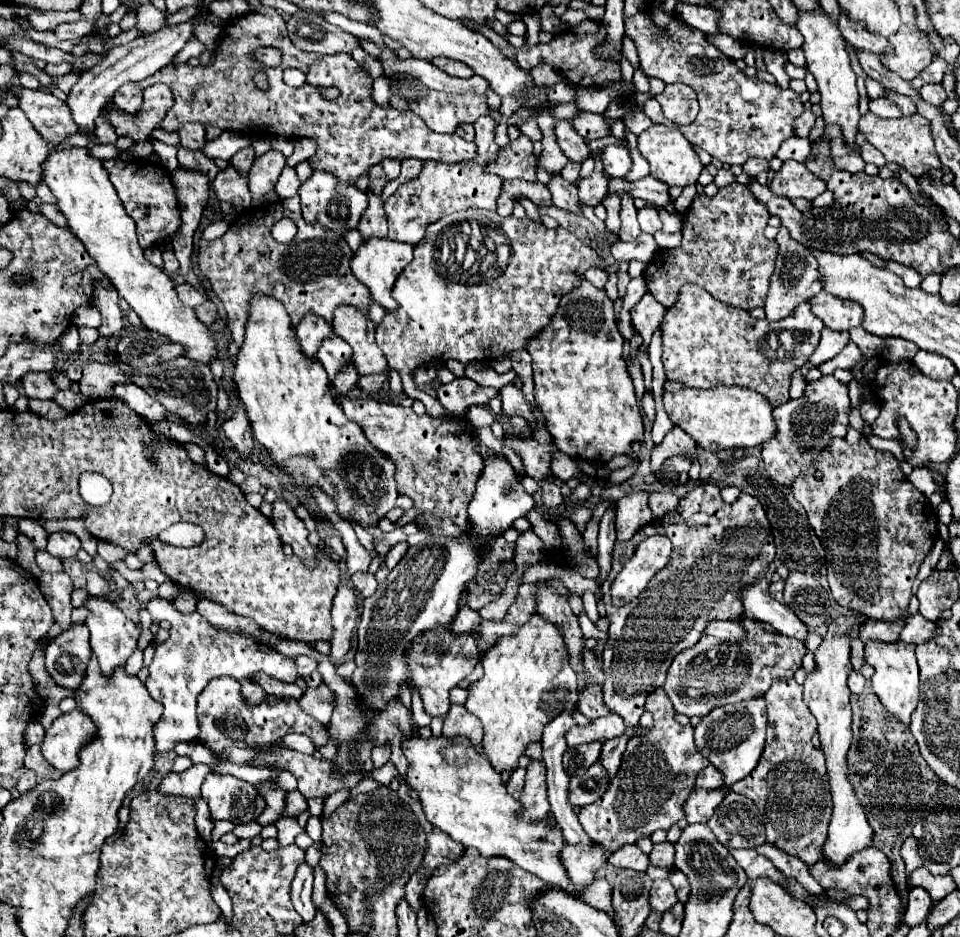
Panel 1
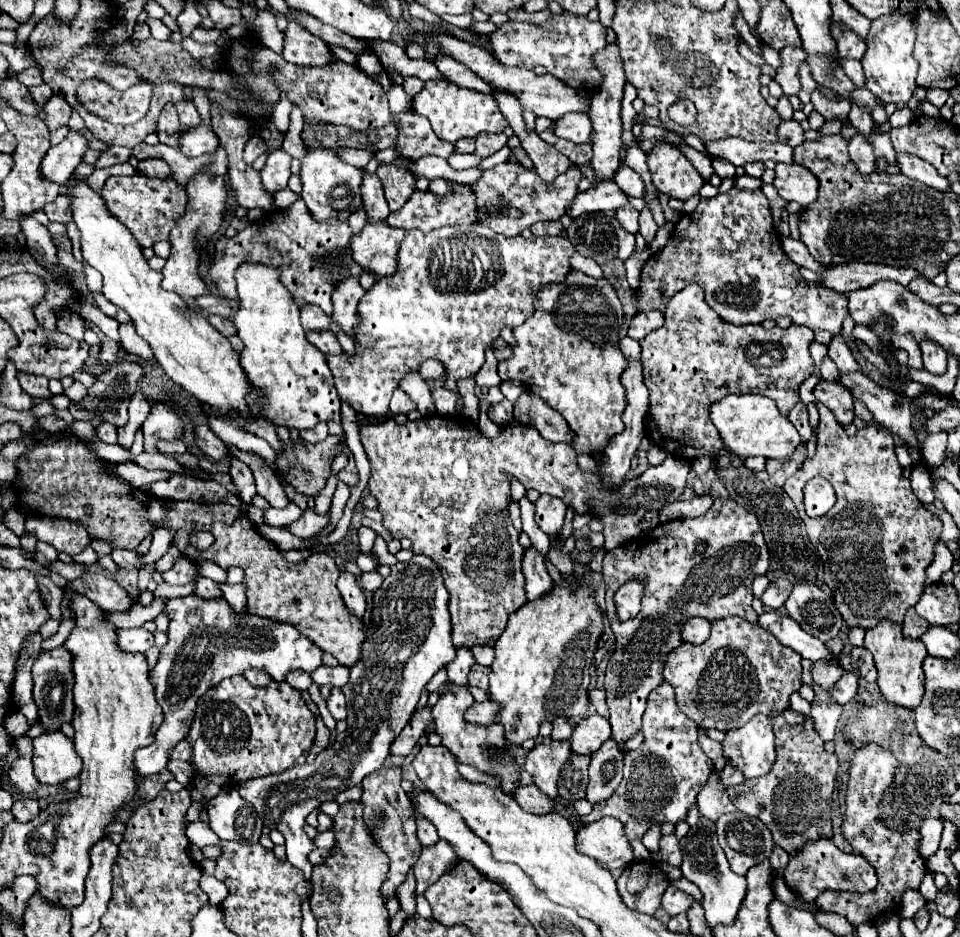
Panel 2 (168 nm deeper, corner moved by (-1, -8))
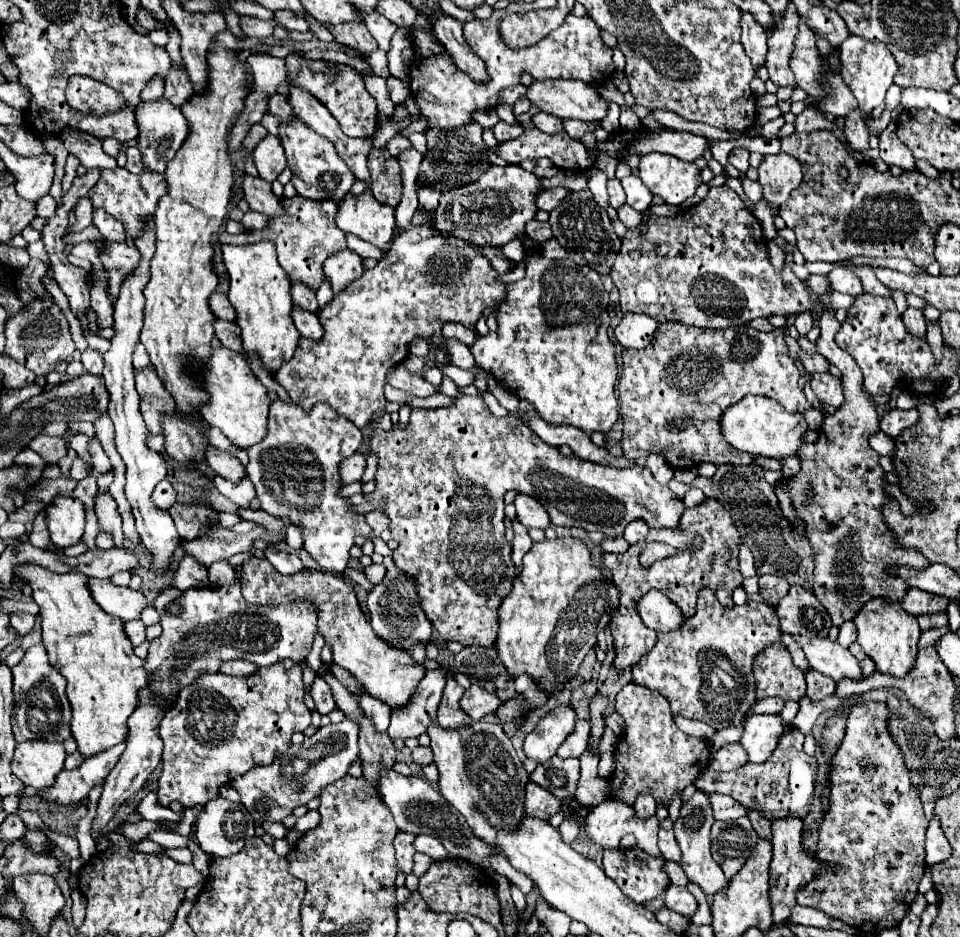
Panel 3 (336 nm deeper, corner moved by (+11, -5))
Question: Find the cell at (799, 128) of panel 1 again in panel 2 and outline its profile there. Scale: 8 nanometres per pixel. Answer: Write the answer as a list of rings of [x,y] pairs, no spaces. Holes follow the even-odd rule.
[[[786,120],[780,124],[780,130],[778,130],[778,138],[780,142],[788,144],[788,146],[798,146],[802,144],[806,138],[804,138],[804,130],[802,126],[796,122],[796,120]]]

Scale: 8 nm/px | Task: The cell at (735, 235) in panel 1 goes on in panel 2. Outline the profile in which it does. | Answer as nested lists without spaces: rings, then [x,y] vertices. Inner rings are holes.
[[[732,188],[726,194],[718,194],[714,198],[702,198],[692,214],[684,214],[672,232],[672,238],[658,254],[658,258],[648,260],[642,266],[640,274],[640,312],[644,310],[666,310],[668,300],[680,292],[688,284],[698,284],[704,288],[706,302],[732,324],[760,324],[766,318],[778,318],[780,314],[788,314],[794,324],[808,326],[810,330],[826,330],[830,334],[840,334],[842,322],[848,316],[848,300],[844,294],[824,290],[818,284],[804,282],[798,274],[796,264],[788,258],[788,254],[780,246],[780,236],[772,226],[772,210],[768,198],[762,190],[736,190]]]

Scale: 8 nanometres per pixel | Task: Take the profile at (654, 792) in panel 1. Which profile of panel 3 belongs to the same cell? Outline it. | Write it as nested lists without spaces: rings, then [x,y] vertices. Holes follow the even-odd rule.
[[[628,683],[616,695],[616,711],[626,721],[626,731],[616,747],[616,769],[610,779],[610,797],[624,801],[628,805],[642,793],[652,795],[658,803],[670,803],[670,799],[688,787],[696,775],[708,767],[710,749],[704,739],[682,733],[670,713],[670,703],[658,691],[648,691],[646,687],[636,687]]]

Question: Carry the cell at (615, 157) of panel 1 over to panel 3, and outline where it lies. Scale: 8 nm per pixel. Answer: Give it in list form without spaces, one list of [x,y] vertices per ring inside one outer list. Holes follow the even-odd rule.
[[[628,175],[622,179],[622,187],[626,191],[626,203],[630,207],[634,207],[636,211],[646,211],[652,203],[652,193],[648,191],[648,187],[640,181],[640,177],[636,175]]]

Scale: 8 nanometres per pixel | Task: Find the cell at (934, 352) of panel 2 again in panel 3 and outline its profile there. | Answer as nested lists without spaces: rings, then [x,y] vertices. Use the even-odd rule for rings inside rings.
[[[908,307],[902,313],[902,321],[908,327],[908,331],[912,331],[912,335],[926,335],[926,319],[924,319],[922,309]]]

